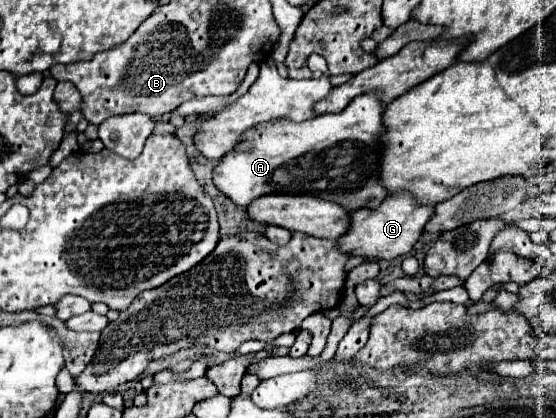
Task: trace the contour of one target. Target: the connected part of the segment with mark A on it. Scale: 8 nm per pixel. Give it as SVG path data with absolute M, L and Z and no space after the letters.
M369 92L357 96L339 114L321 114L305 122L293 122L287 118L279 118L277 122L265 122L249 130L243 142L221 158L221 162L215 166L213 172L215 186L239 206L249 206L253 200L267 194L285 194L285 196L315 196L347 206L349 210L375 208L387 198L387 188L377 176L379 160L383 154L381 136L385 132L383 124L385 108L387 104L383 102L381 92Z

